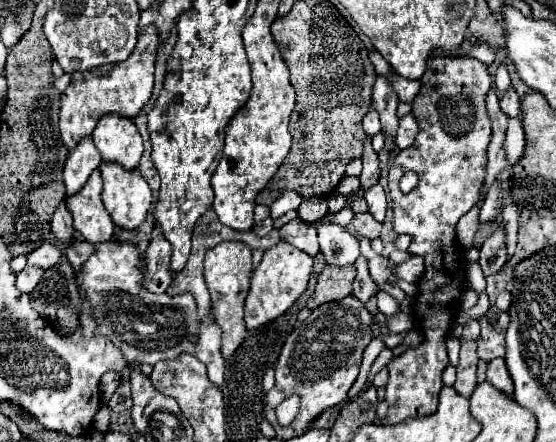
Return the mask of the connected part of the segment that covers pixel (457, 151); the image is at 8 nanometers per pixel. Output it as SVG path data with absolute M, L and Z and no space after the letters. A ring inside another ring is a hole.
M437 56L431 58L423 78L421 78L421 92L413 100L413 114L419 122L419 134L413 142L413 148L401 150L397 158L393 160L393 166L389 170L389 194L393 200L393 230L397 234L409 234L411 244L407 248L409 254L421 256L425 260L425 272L423 278L417 282L417 296L413 300L413 318L417 322L417 328L423 334L423 342L415 350L407 350L403 356L393 358L387 364L389 380L385 384L385 400L389 404L389 412L385 416L385 424L395 424L405 418L417 418L417 416L429 416L437 410L437 394L443 386L443 370L449 366L445 340L449 336L449 330L453 328L453 318L459 310L459 300L465 292L465 274L467 274L467 262L459 258L457 264L457 252L461 244L457 244L457 222L463 214L467 214L473 206L481 206L481 190L485 182L485 154L487 144L491 140L491 122L485 112L485 96L491 88L491 74L487 72L487 66L481 64L475 58L469 56ZM413 170L419 176L419 184L405 196L399 190L401 176Z

